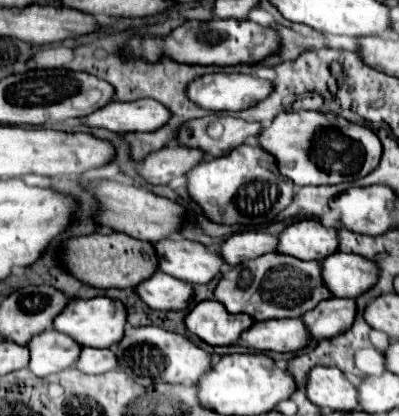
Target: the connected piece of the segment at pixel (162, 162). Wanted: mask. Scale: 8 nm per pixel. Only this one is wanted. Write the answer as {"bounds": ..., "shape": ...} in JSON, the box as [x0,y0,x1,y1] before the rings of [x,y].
{"bounds":[138,146,204,186],"shape":[[[170,146],[156,152],[150,152],[142,164],[138,174],[152,186],[168,184],[174,176],[184,176],[204,154],[200,150],[188,150],[184,146]]]}

